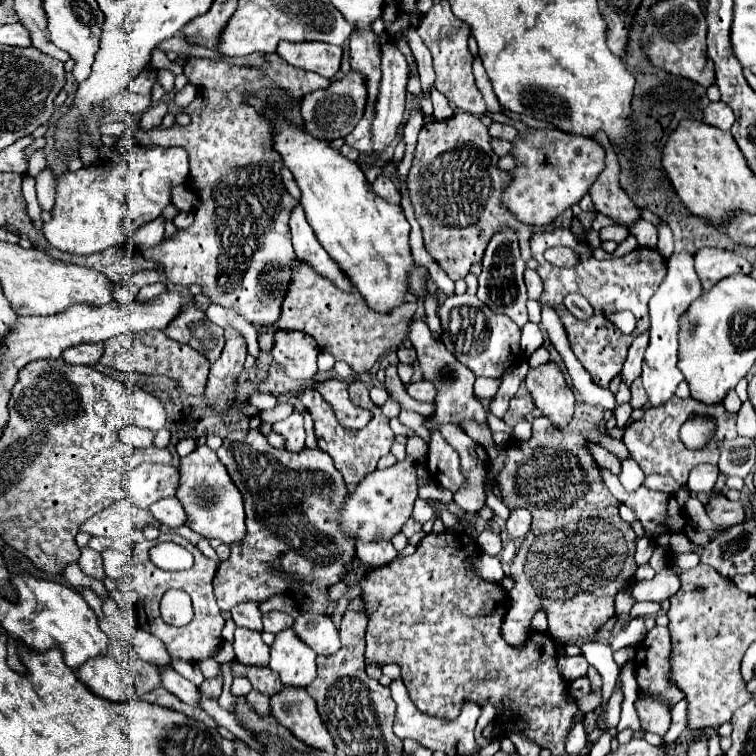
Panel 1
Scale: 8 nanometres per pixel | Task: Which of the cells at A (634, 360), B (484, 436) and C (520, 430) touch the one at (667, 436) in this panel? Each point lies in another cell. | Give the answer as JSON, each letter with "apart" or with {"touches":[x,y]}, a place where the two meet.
{"A":"apart","B":"apart","C":"apart"}

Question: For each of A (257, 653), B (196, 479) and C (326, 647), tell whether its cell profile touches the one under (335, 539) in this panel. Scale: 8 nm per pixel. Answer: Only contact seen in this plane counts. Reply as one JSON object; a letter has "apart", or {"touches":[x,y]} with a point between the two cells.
{"A":"apart","B":{"touches":[240,495]},"C":{"touches":[317,613]}}

